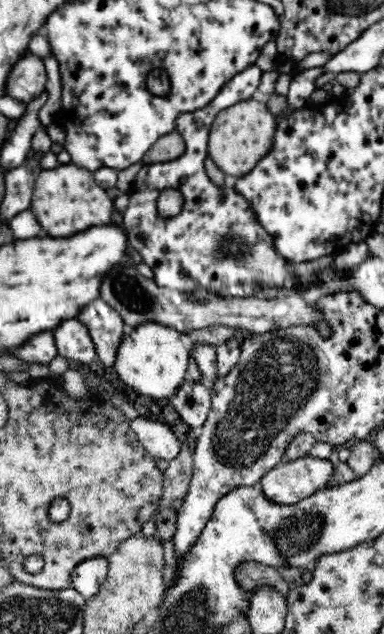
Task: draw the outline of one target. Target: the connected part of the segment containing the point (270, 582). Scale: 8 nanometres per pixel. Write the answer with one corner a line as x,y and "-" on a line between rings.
245,561
235,569
235,580
239,586
247,593
261,590
262,588
275,588
283,598
287,599
290,595
288,583
279,570
255,561

